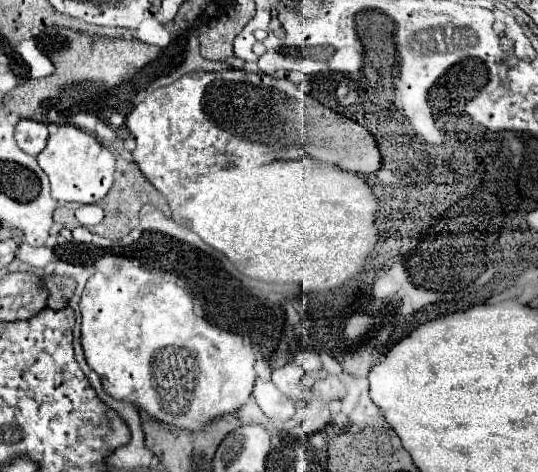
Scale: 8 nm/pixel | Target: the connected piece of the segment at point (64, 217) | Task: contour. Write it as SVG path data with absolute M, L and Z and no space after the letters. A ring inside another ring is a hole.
M66 204L64 208L56 208L54 222L64 224L66 228L74 228L76 226L76 222L74 222L74 208L76 208L76 204Z

